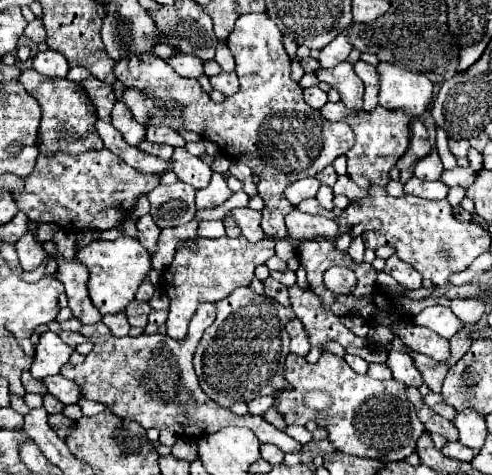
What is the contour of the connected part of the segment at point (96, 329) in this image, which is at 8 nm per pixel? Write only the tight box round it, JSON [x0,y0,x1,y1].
[61,303,301,453]

